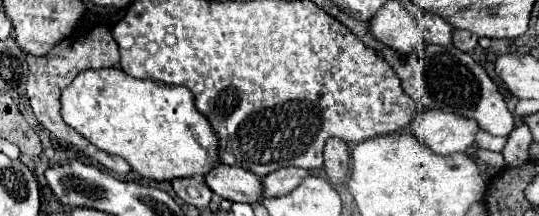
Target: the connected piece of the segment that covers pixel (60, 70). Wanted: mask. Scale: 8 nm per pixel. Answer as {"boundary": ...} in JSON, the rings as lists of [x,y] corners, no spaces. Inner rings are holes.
{"boundary":[[[97,26],[91,32],[87,32],[85,36],[69,36],[65,38],[61,44],[57,44],[47,56],[27,56],[27,64],[29,64],[29,76],[27,76],[27,96],[29,96],[29,104],[33,108],[33,114],[37,116],[37,120],[59,140],[65,140],[69,144],[73,144],[75,148],[79,148],[83,154],[91,156],[93,160],[97,160],[101,166],[105,166],[111,172],[121,172],[127,174],[131,170],[131,166],[113,154],[107,154],[99,148],[95,148],[89,140],[85,140],[83,136],[79,136],[79,132],[75,132],[71,126],[67,126],[61,118],[61,104],[59,104],[59,92],[61,88],[69,86],[71,80],[83,72],[83,70],[99,70],[99,68],[109,68],[115,66],[119,62],[119,46],[115,44],[111,32],[107,26]]]}

